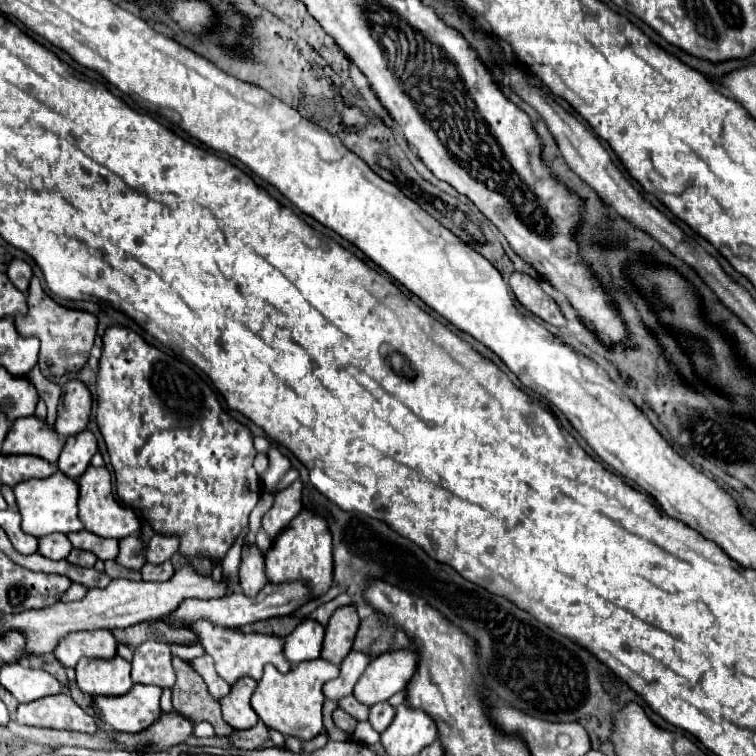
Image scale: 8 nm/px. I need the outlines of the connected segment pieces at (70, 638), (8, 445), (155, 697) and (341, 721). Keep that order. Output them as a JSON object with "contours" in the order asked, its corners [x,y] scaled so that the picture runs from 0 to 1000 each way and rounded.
{"contours":[[[[144,833],[91,836],[78,847],[70,865],[86,884],[97,884],[107,868],[149,870],[155,865],[155,847]]],[[[36,550],[17,558],[4,585],[4,601],[44,601],[73,614],[83,585],[60,556]]],[[[179,905],[163,921],[123,921],[123,939],[155,968],[181,971],[197,963],[210,947],[213,913],[208,907]]],[[[446,937],[446,939],[440,942],[440,952],[443,952],[443,958],[446,958],[451,966],[456,966],[459,971],[467,971],[467,968],[470,968],[472,952],[470,952],[467,947],[462,947],[454,937]]]]}

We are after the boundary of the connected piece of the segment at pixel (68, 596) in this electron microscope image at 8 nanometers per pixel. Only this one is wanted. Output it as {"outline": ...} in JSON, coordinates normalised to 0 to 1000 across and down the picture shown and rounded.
{"outline":[[[94,772],[94,778],[81,788],[81,796],[97,796],[97,794],[107,794],[112,788],[115,778],[107,778],[107,772]]]}

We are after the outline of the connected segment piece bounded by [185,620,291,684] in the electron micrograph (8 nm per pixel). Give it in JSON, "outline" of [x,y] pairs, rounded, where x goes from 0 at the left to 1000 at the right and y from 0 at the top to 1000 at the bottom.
{"outline":[[[258,820],[258,823],[245,823],[245,825],[247,825],[247,831],[253,831],[261,839],[263,852],[269,852],[271,862],[284,873],[287,892],[303,905],[311,905],[311,899],[324,892],[335,894],[337,899],[345,899],[351,878],[361,878],[374,892],[385,886],[385,878],[377,873],[377,865],[374,865],[374,844],[369,844],[369,841],[337,839],[337,836],[324,839],[313,831],[290,828],[279,820]]]}

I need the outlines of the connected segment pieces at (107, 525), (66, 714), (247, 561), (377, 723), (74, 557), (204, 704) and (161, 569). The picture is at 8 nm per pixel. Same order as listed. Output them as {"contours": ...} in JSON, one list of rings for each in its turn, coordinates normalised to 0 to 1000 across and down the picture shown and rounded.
{"contours":[[[[118,616],[112,630],[107,630],[104,635],[104,685],[112,693],[112,701],[126,704],[134,712],[160,714],[160,712],[179,706],[187,698],[181,680],[173,672],[165,672],[152,661],[149,643],[147,643],[147,627],[139,616],[134,619]]],[[[86,915],[38,931],[25,931],[20,950],[25,958],[36,958],[36,960],[102,966],[112,971],[126,971],[128,966],[126,952],[118,944],[112,944]]],[[[337,717],[321,720],[319,746],[316,746],[316,775],[327,788],[337,788],[353,772],[348,733]]],[[[501,929],[501,931],[491,934],[488,955],[499,968],[507,968],[517,958],[520,950],[522,950],[522,937],[515,929]]],[[[94,728],[94,733],[89,735],[89,741],[94,746],[102,746],[102,749],[110,749],[110,751],[123,751],[123,746],[128,743],[128,735],[123,735],[120,730],[112,730],[112,728]]],[[[229,868],[229,884],[234,892],[229,907],[229,939],[255,958],[276,955],[287,974],[306,974],[308,963],[295,952],[290,929],[276,918],[269,897],[255,886],[255,881]]],[[[216,743],[216,746],[192,746],[187,751],[187,759],[192,767],[224,767],[229,762],[229,749],[226,743]]]]}

